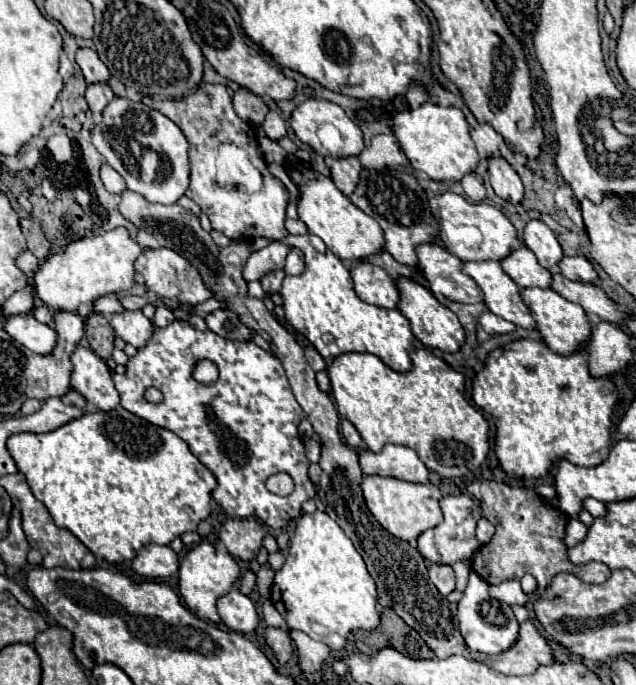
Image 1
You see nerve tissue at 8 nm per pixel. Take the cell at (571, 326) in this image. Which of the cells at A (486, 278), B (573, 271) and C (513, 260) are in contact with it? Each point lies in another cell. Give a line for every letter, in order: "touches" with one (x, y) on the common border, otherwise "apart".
A: touches (528, 308)
B: apart
C: touches (535, 286)

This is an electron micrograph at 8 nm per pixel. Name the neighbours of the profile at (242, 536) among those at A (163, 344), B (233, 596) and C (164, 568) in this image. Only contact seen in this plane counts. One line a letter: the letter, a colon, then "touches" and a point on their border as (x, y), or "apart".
A: touches (250, 516)
B: apart
C: apart

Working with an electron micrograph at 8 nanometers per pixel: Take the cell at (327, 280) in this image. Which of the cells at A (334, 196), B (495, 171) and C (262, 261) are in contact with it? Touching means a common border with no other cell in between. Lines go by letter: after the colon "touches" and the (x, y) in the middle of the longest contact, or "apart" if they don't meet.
A: touches (327, 246)
B: apart
C: touches (286, 244)

